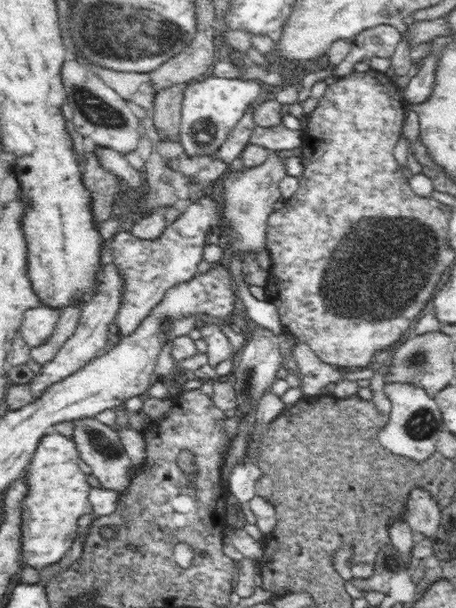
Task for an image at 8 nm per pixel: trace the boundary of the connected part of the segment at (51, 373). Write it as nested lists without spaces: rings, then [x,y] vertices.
[[[112,262],[102,268],[97,291],[81,305],[80,320],[78,320],[78,326],[74,334],[62,345],[62,348],[56,352],[50,362],[41,365],[41,373],[35,375],[29,382],[32,400],[42,398],[53,384],[64,380],[66,376],[73,376],[90,360],[94,360],[100,354],[102,347],[106,346],[109,337],[108,325],[114,322],[115,314],[120,308],[121,292],[123,291],[121,276],[122,274],[117,271],[115,264]]]

